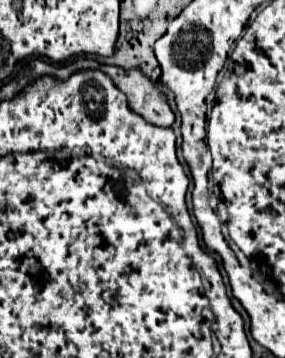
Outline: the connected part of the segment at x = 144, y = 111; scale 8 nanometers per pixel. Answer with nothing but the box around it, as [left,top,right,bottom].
[103,65,175,127]

